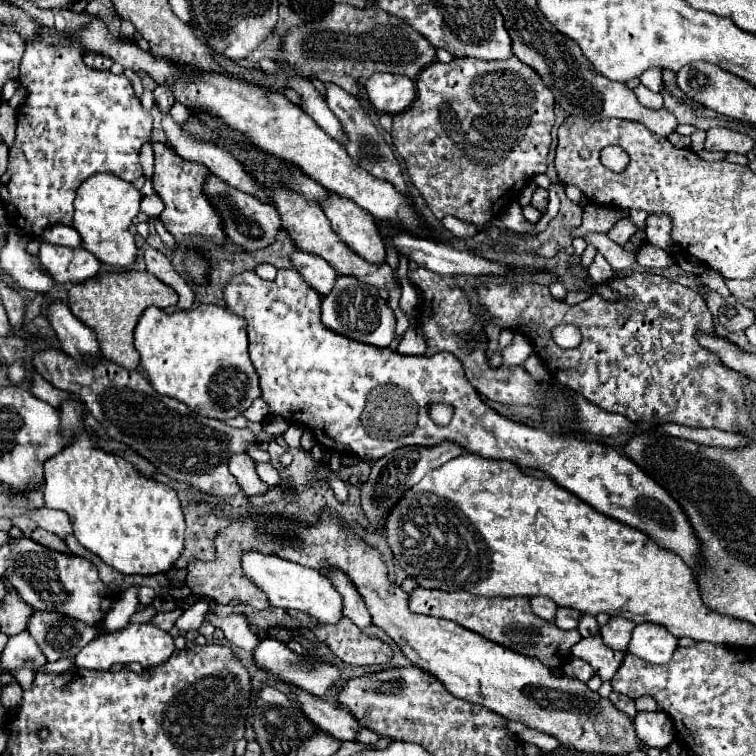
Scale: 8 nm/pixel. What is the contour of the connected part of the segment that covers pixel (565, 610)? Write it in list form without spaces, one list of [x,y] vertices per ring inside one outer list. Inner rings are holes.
[[[557,607],[555,625],[561,627],[561,629],[577,629],[579,617],[581,617],[579,611],[573,611],[573,609],[569,609],[569,607]]]

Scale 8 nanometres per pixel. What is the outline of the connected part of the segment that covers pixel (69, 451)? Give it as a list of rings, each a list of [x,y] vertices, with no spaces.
[[[81,401],[61,407],[61,427],[75,443],[45,463],[45,505],[61,509],[73,523],[77,541],[123,575],[167,573],[183,551],[185,517],[177,493],[163,483],[137,473],[125,459],[95,447],[93,435],[85,431]]]

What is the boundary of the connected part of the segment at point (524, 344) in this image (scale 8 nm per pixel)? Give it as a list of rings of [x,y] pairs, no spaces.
[[[515,333],[515,339],[511,341],[511,345],[507,345],[501,351],[503,365],[521,365],[531,353],[533,353],[533,347],[529,339],[523,333]]]

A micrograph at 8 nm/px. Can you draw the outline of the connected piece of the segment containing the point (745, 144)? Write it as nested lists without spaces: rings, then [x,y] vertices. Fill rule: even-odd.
[[[709,129],[707,139],[705,139],[705,149],[707,151],[735,151],[745,155],[755,147],[755,141],[749,139],[747,135],[739,131],[729,131],[729,129]]]

